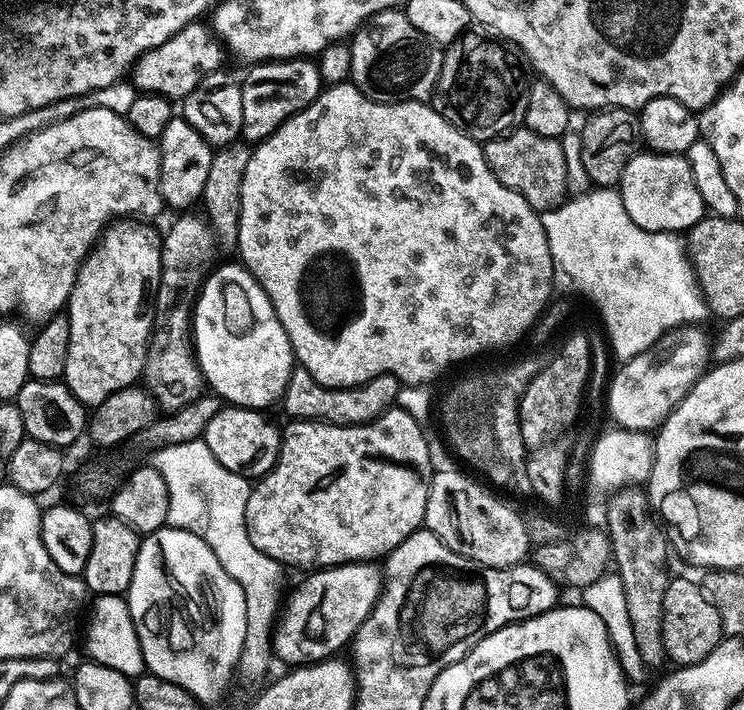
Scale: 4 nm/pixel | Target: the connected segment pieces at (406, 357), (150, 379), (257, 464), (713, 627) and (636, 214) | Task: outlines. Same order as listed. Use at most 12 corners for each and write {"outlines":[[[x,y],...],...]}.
{"outlines":[[[345,82],[236,248],[327,388],[428,386],[553,299],[536,212]],[[203,215],[160,242],[143,387],[165,413],[205,391],[192,314],[218,246]],[[221,407],[202,437],[234,474],[263,478],[282,435],[254,408]],[[669,579],[664,655],[676,666],[709,659],[722,618],[699,583]],[[637,151],[618,191],[642,230],[706,215],[684,154]]]}

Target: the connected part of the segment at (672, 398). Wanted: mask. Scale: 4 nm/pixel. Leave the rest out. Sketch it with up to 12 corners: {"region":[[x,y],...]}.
{"region":[[700,326],[665,332],[606,388],[611,423],[651,433],[710,367]]}

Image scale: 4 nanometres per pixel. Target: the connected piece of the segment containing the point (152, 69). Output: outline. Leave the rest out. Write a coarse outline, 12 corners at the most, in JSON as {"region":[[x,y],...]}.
{"region":[[187,24],[140,55],[141,93],[180,102],[221,71],[219,39]]}

